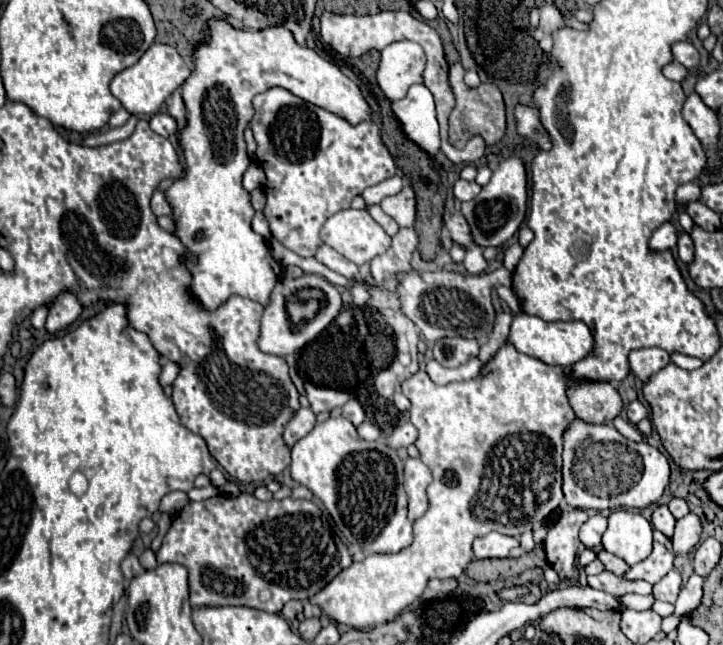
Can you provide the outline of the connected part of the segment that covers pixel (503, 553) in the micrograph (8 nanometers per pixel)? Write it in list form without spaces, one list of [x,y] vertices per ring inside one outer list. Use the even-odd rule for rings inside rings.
[[[490,532],[484,538],[474,540],[476,558],[508,558],[510,550],[518,546],[518,540],[500,532]]]

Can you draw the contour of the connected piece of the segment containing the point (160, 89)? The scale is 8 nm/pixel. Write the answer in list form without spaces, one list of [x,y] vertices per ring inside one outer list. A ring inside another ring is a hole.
[[[152,44],[134,66],[130,66],[114,76],[110,90],[130,114],[148,114],[150,116],[150,114],[160,112],[164,100],[186,82],[190,72],[192,70],[182,60],[182,56],[176,52],[176,48],[166,46],[166,44]]]

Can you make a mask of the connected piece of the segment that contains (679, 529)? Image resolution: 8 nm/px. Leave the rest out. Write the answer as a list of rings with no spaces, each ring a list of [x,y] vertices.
[[[690,512],[684,518],[680,518],[676,522],[676,532],[672,538],[672,546],[674,546],[674,554],[690,554],[694,550],[694,546],[700,542],[700,534],[702,534],[702,520],[698,518],[698,514]]]

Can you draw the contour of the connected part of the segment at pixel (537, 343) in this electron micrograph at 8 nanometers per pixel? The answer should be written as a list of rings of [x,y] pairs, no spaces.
[[[518,312],[512,320],[508,342],[514,344],[514,348],[522,354],[534,356],[546,364],[554,366],[566,366],[570,368],[578,360],[586,358],[594,348],[592,332],[584,322],[544,322],[538,316],[530,316],[524,312]]]

